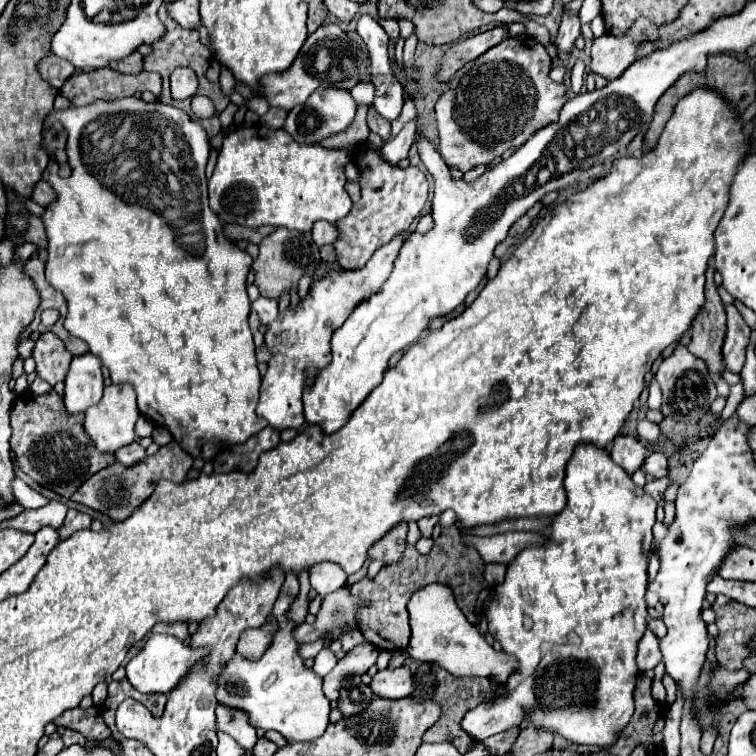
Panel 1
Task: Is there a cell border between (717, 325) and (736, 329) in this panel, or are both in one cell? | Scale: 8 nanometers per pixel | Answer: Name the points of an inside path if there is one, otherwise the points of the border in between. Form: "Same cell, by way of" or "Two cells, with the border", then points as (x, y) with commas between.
Two cells, with the border (725, 305), (727, 313), (727, 333), (725, 336), (722, 353), (726, 369)

